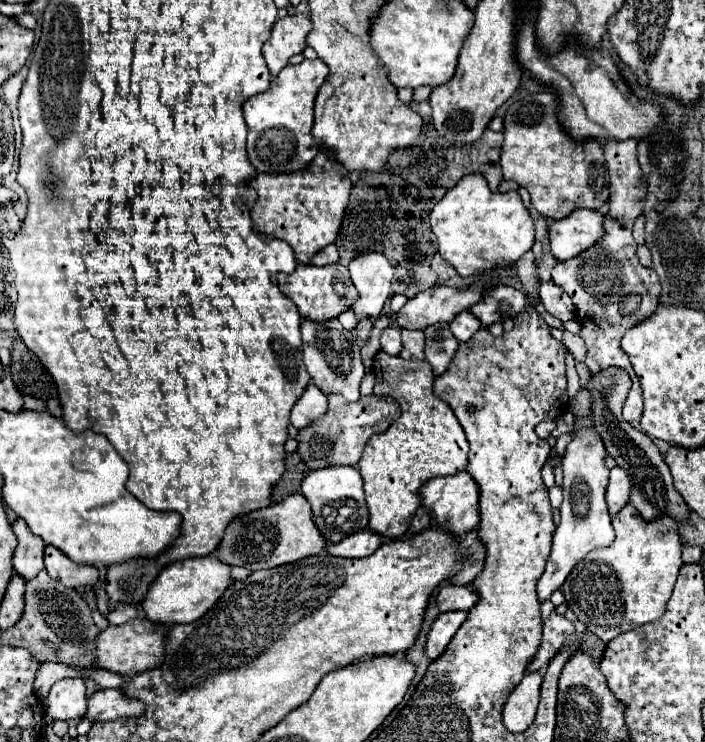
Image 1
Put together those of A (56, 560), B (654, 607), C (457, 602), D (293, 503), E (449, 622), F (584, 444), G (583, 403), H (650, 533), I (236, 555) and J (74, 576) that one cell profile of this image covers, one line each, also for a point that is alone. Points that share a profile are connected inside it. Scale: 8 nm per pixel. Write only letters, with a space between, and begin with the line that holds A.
A J
B H
C
D I
E
F
G

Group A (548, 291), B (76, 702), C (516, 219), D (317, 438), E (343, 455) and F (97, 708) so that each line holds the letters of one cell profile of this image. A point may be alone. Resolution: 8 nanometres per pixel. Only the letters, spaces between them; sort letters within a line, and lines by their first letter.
A
B
C
D E
F

